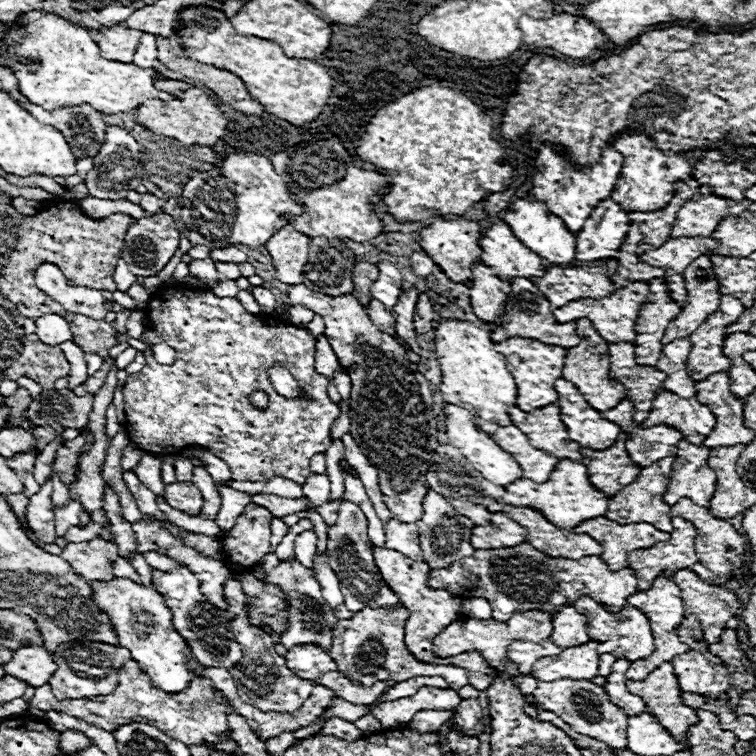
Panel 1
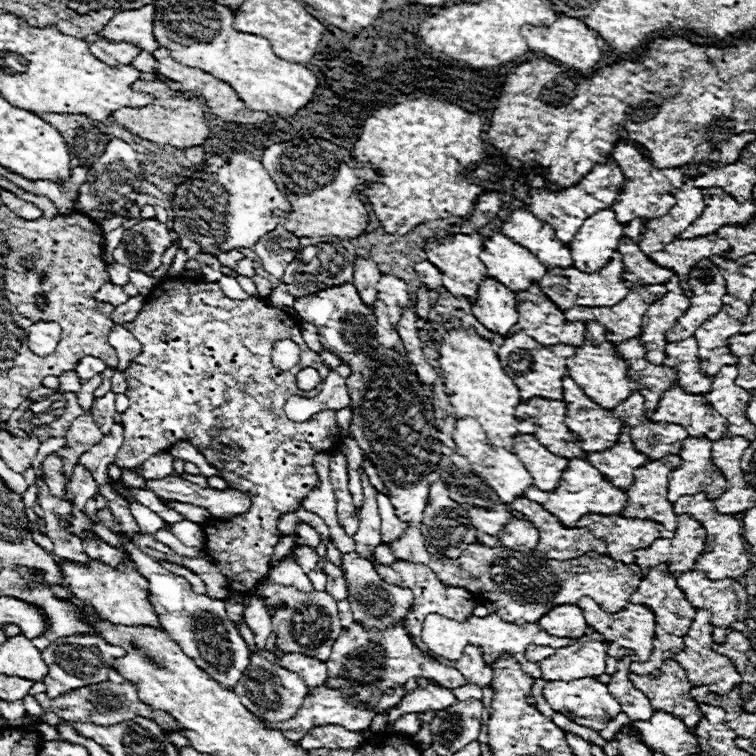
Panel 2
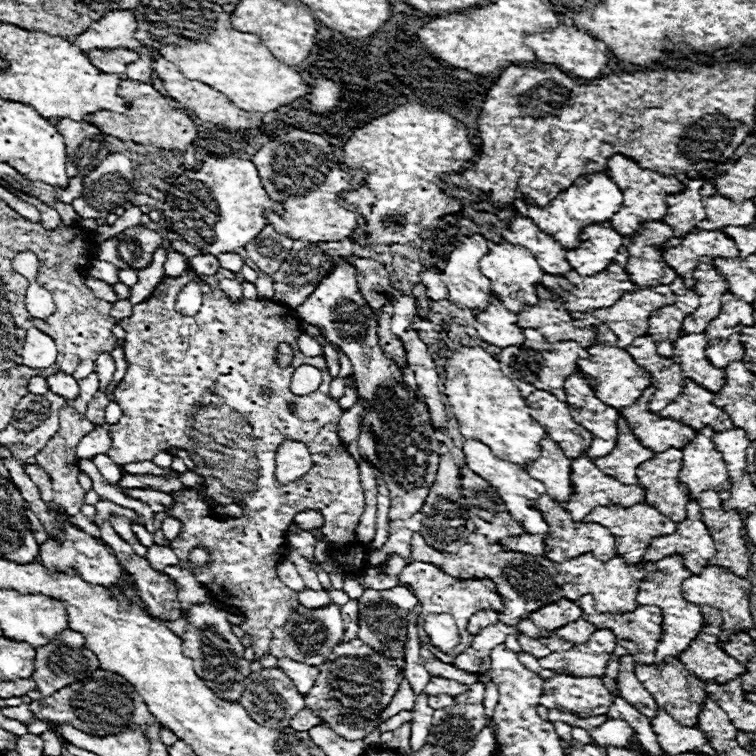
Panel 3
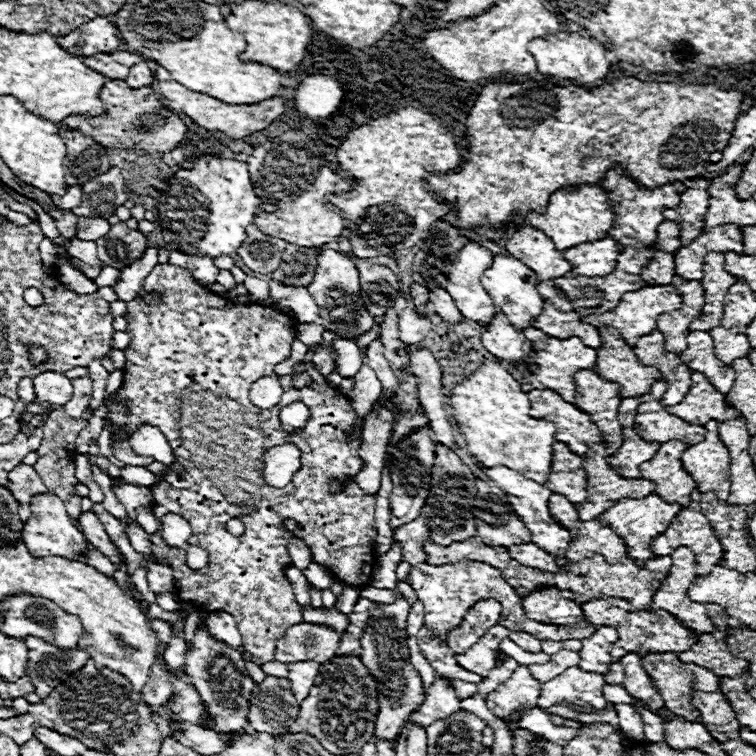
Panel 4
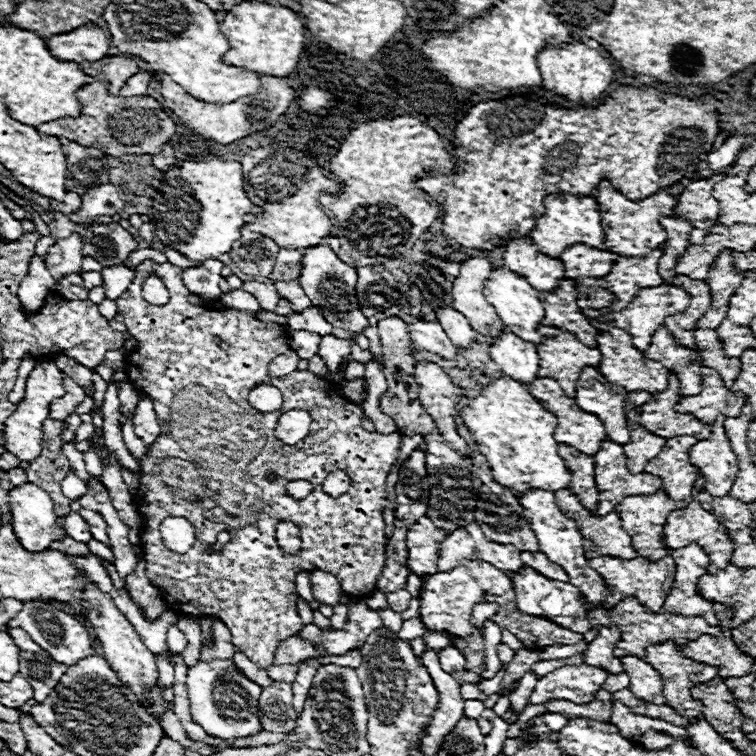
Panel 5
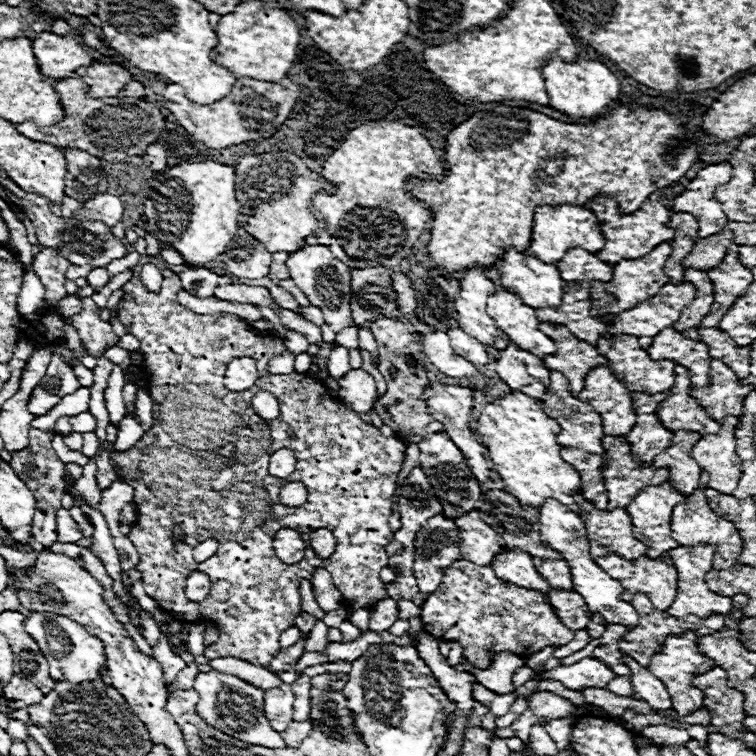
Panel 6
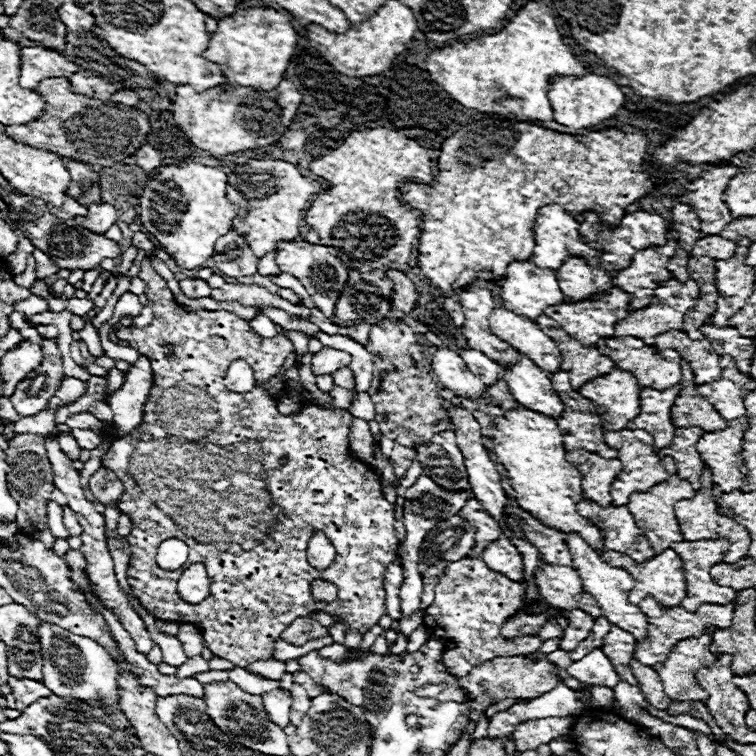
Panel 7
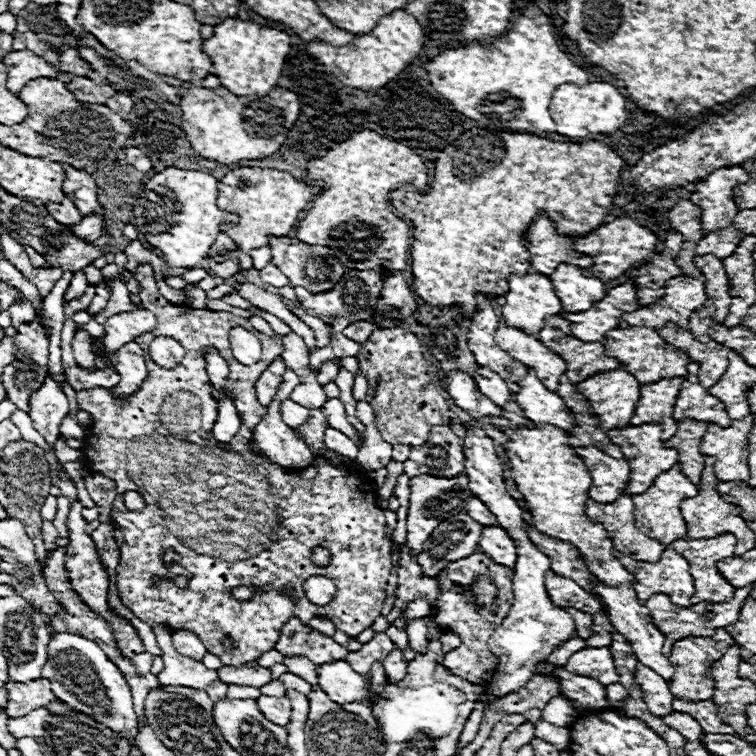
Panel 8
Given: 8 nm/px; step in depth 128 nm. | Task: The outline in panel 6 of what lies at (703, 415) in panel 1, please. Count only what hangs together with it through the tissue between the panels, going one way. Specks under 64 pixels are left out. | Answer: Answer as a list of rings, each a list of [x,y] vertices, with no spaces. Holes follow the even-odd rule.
[[[712,360],[710,364],[712,380],[706,388],[694,388],[690,392],[692,398],[706,410],[712,420],[720,420],[724,416],[742,416],[744,398],[752,392],[752,386],[740,386],[736,374],[722,364],[720,360]]]

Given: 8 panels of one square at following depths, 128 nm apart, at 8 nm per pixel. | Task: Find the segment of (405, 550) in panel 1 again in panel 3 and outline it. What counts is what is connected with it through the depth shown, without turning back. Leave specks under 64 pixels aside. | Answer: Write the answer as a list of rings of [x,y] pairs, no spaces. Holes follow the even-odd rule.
[[[416,532],[412,536],[412,554],[407,559],[408,563],[415,561],[436,564],[444,574],[464,578],[464,580],[490,578],[496,586],[496,592],[500,592],[500,598],[504,600],[504,610],[498,612],[498,620],[508,626],[516,626],[522,618],[530,618],[530,614],[536,608],[542,608],[552,600],[560,600],[560,598],[578,600],[584,594],[594,596],[594,604],[598,612],[632,612],[632,608],[636,608],[634,598],[638,592],[640,580],[648,578],[648,574],[652,576],[652,572],[656,571],[655,563],[641,562],[637,565],[628,565],[620,556],[608,562],[600,562],[592,554],[582,554],[572,560],[552,562],[544,556],[524,556],[518,552],[506,552],[498,544],[488,544],[486,538],[480,534],[472,534],[468,538],[468,544],[464,544],[460,552],[448,554],[428,546],[424,538]]]

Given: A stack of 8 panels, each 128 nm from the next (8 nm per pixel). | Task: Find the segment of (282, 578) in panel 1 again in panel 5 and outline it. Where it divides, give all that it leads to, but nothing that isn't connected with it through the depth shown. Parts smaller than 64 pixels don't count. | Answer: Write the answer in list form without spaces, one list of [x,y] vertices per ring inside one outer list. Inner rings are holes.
[[[290,636],[276,648],[274,664],[298,664],[308,658],[322,658],[316,646],[300,636]]]

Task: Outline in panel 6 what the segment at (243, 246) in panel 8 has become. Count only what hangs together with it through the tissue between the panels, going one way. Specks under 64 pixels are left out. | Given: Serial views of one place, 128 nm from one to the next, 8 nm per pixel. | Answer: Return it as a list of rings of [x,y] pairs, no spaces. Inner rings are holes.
[[[264,152],[242,156],[236,166],[236,198],[242,206],[252,206],[254,216],[240,215],[239,226],[260,240],[270,252],[296,252],[306,244],[306,238],[318,228],[316,216],[310,212],[316,192],[336,192],[332,182],[312,172],[294,152]]]

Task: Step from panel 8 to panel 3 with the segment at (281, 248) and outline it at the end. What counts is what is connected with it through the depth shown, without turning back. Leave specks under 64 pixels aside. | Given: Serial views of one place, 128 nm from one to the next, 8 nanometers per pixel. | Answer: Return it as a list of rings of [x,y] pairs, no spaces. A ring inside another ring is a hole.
[[[342,260],[336,262],[332,274],[320,282],[316,292],[312,292],[312,296],[308,296],[300,308],[296,308],[296,314],[302,322],[322,328],[326,340],[350,358],[356,392],[366,402],[362,426],[368,428],[376,438],[380,460],[378,468],[390,488],[390,518],[410,518],[412,514],[420,512],[440,462],[436,450],[424,448],[440,448],[440,442],[432,438],[434,426],[430,414],[426,412],[428,408],[422,404],[416,390],[404,384],[402,368],[398,368],[378,344],[376,314],[358,290],[354,266]]]

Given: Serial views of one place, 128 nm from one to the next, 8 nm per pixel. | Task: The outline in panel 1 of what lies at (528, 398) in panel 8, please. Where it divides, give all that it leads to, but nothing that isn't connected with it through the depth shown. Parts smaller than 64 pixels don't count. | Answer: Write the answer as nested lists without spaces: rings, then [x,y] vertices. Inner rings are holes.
[[[480,260],[472,264],[472,284],[470,300],[474,314],[484,322],[496,322],[504,312],[504,302],[510,292],[510,282],[500,280],[486,264]]]

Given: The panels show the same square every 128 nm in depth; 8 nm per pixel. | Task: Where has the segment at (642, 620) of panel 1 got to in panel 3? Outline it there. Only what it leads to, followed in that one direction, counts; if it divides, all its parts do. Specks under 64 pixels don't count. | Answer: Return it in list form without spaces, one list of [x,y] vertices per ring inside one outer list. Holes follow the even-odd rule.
[[[582,596],[575,603],[582,609],[582,618],[584,620],[596,624],[596,628],[600,628],[600,630],[608,628],[610,632],[614,632],[620,638],[616,646],[626,646],[628,650],[638,652],[636,662],[640,662],[640,664],[652,664],[654,662],[654,650],[656,650],[656,646],[660,642],[660,634],[662,634],[662,614],[656,606],[638,606],[636,610],[624,612],[624,614],[600,614],[600,612],[594,610],[592,596]],[[600,616],[614,616],[614,618],[600,618]]]

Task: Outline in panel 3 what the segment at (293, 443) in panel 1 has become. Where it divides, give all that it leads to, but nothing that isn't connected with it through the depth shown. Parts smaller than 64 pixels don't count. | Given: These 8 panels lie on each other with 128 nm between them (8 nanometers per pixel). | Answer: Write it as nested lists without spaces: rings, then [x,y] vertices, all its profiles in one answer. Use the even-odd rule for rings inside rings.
[[[190,270],[178,278],[166,276],[154,288],[150,298],[146,298],[144,302],[134,306],[132,318],[124,318],[118,322],[126,330],[126,344],[124,344],[126,362],[136,364],[136,366],[128,366],[124,380],[120,382],[120,386],[114,392],[114,398],[120,404],[124,416],[120,418],[118,424],[112,426],[114,428],[112,430],[112,447],[107,455],[118,466],[124,466],[124,464],[132,464],[132,462],[151,461],[154,454],[167,451],[171,447],[186,448],[192,454],[194,462],[198,464],[196,472],[204,476],[202,492],[188,490],[188,492],[172,494],[174,508],[168,508],[168,514],[180,520],[182,534],[178,538],[174,538],[174,542],[166,540],[166,536],[154,536],[154,542],[168,544],[170,548],[174,548],[176,556],[180,556],[180,566],[188,568],[196,576],[196,580],[204,588],[208,588],[210,596],[216,602],[220,602],[226,608],[238,610],[246,618],[246,622],[242,624],[242,630],[252,636],[252,648],[256,652],[256,658],[262,658],[264,654],[268,654],[274,628],[282,626],[288,620],[288,616],[292,614],[294,606],[298,604],[298,600],[294,596],[296,592],[290,590],[286,584],[282,584],[276,578],[276,564],[284,558],[284,552],[286,552],[284,532],[290,526],[292,518],[304,510],[320,510],[326,520],[326,526],[324,526],[326,542],[332,548],[332,556],[340,562],[340,568],[344,572],[358,574],[366,568],[366,548],[360,546],[354,536],[354,528],[356,528],[358,520],[364,512],[364,506],[366,506],[364,490],[360,486],[358,464],[348,454],[342,440],[338,438],[336,426],[342,416],[342,410],[340,410],[338,402],[328,396],[332,376],[328,374],[326,360],[324,358],[308,358],[298,350],[294,354],[294,362],[290,368],[280,368],[274,360],[278,342],[290,342],[292,348],[298,348],[300,322],[298,322],[294,310],[288,306],[276,304],[272,300],[258,300],[258,298],[256,300],[250,300],[250,298],[230,300],[222,290],[200,282],[202,308],[196,316],[184,316],[184,314],[176,312],[174,302],[176,302],[178,292],[190,280],[196,280],[194,272],[190,272]],[[302,364],[316,366],[322,372],[322,384],[312,394],[296,396],[290,392],[290,380],[292,380],[292,372]],[[206,394],[212,394],[212,396],[208,396],[212,400],[206,400]],[[210,402],[230,406],[232,410],[240,412],[248,420],[248,424],[252,424],[252,436],[248,436],[248,440],[252,440],[252,444],[248,444],[248,452],[244,452],[244,440],[240,440],[240,448],[228,448],[232,444],[216,444],[216,440],[200,440],[200,436],[196,436],[196,440],[188,440],[190,436],[194,436],[194,432],[200,432],[196,428],[196,423],[191,423],[190,420],[194,408],[198,404],[210,404]],[[290,404],[296,404],[296,412],[288,410]],[[284,440],[302,442],[308,446],[312,456],[318,454],[314,468],[308,474],[304,474],[302,478],[288,482],[288,484],[280,484],[274,476],[276,448]],[[184,442],[186,444],[183,444]],[[196,450],[198,450],[198,454],[196,454]],[[208,498],[214,498],[220,502],[236,500],[236,504],[244,506],[244,516],[242,518],[218,516],[212,512]],[[248,504],[256,504],[256,508],[246,508]],[[198,546],[206,548],[210,552],[210,558],[212,558],[210,564],[194,566],[188,560],[190,550],[198,548]]]

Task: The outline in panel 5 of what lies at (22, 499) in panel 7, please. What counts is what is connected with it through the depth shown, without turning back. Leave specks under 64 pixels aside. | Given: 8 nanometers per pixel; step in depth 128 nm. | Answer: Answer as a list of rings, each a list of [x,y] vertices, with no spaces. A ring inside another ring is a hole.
[[[44,420],[44,444],[42,454],[30,462],[26,468],[28,480],[40,488],[44,488],[56,506],[58,516],[68,516],[70,512],[70,500],[62,494],[60,482],[70,472],[70,464],[62,452],[62,428],[64,424],[60,420]]]

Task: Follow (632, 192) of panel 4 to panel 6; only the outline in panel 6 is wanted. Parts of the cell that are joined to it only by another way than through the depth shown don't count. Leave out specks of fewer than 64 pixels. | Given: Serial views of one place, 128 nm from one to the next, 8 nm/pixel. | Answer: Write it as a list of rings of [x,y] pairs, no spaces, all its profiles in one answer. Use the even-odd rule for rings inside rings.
[[[592,198],[592,202],[588,202],[588,208],[592,208],[592,212],[596,212],[596,218],[600,220],[600,230],[604,232],[606,244],[604,250],[606,252],[614,252],[624,260],[636,260],[646,256],[648,252],[652,252],[652,248],[656,248],[662,242],[672,240],[674,232],[672,228],[666,228],[668,220],[670,220],[670,212],[666,206],[662,206],[660,202],[644,202],[642,208],[634,214],[620,214],[618,212],[618,202],[614,198]]]

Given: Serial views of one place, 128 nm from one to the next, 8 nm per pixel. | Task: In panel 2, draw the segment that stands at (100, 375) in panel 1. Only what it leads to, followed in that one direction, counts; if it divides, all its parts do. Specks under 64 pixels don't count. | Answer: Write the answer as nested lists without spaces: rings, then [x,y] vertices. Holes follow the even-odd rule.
[[[100,374],[94,376],[94,378],[90,378],[90,380],[84,380],[84,382],[82,382],[82,388],[80,388],[78,392],[78,400],[80,400],[80,406],[82,406],[84,410],[90,410],[90,404],[92,404],[92,400],[94,400],[94,390],[96,390],[100,384],[102,384],[102,376],[100,376]]]

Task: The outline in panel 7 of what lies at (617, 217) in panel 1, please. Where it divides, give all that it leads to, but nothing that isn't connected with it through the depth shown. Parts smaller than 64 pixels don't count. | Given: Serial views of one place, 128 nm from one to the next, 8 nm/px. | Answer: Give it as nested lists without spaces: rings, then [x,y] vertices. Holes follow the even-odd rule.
[[[568,256],[568,260],[564,260],[564,264],[556,270],[556,278],[566,300],[572,302],[592,300],[594,294],[602,294],[604,290],[612,288],[610,272],[600,266],[592,268],[578,256]]]

